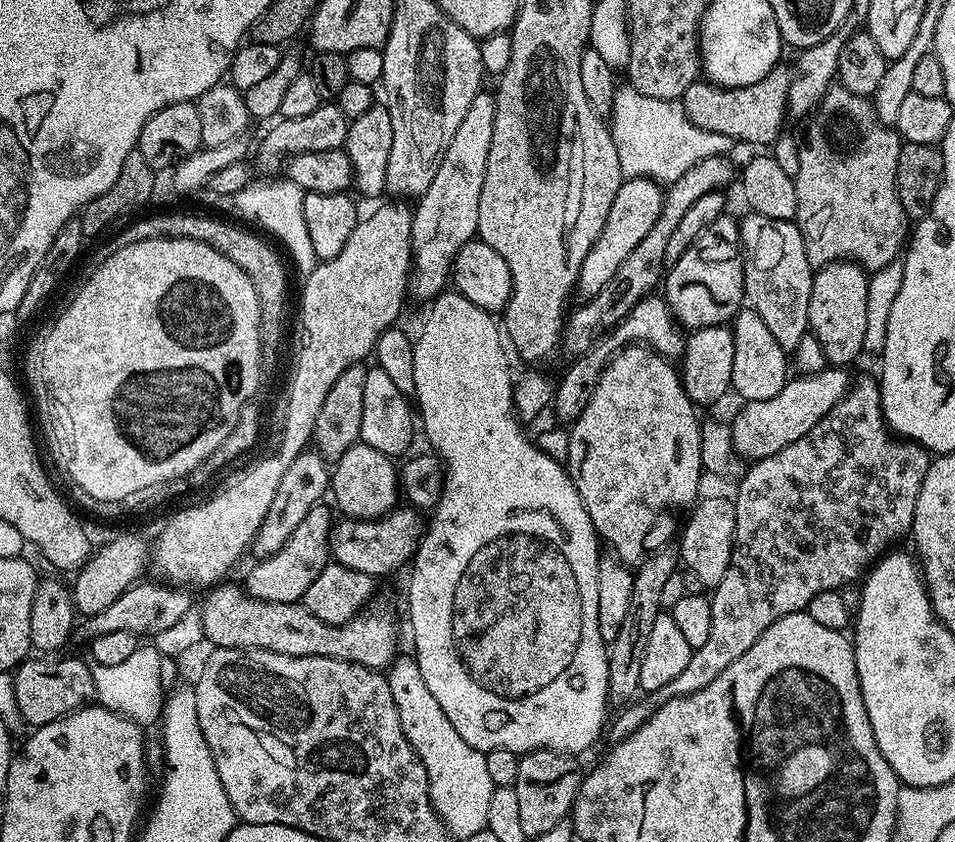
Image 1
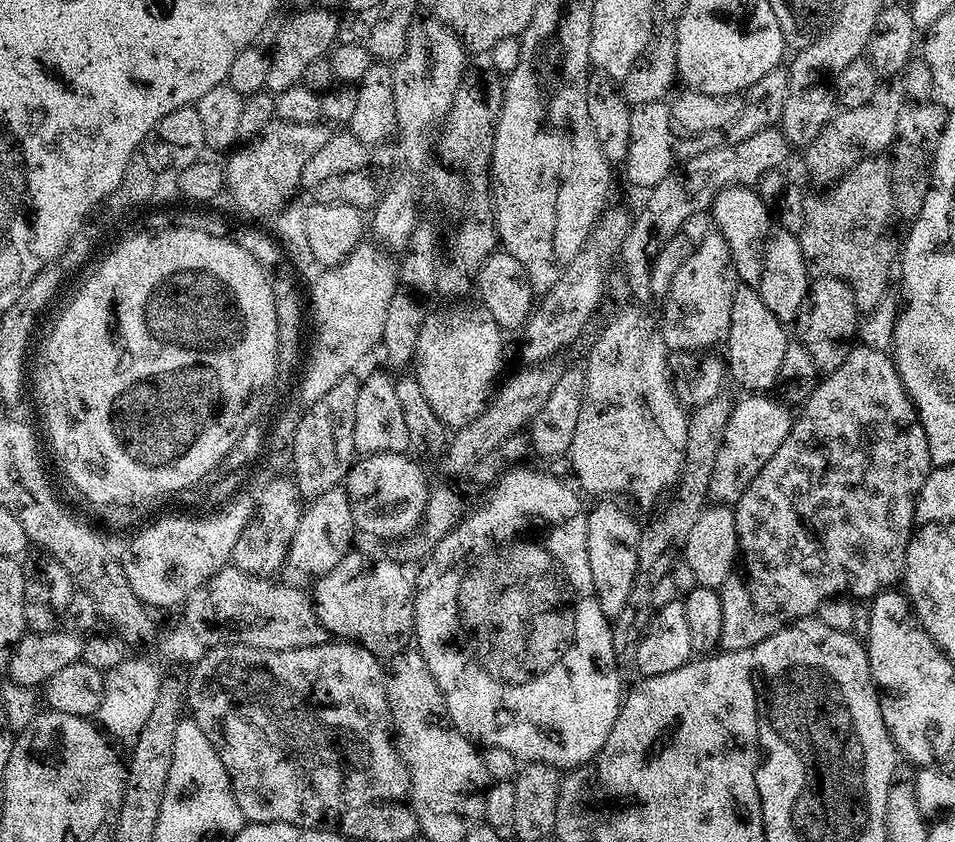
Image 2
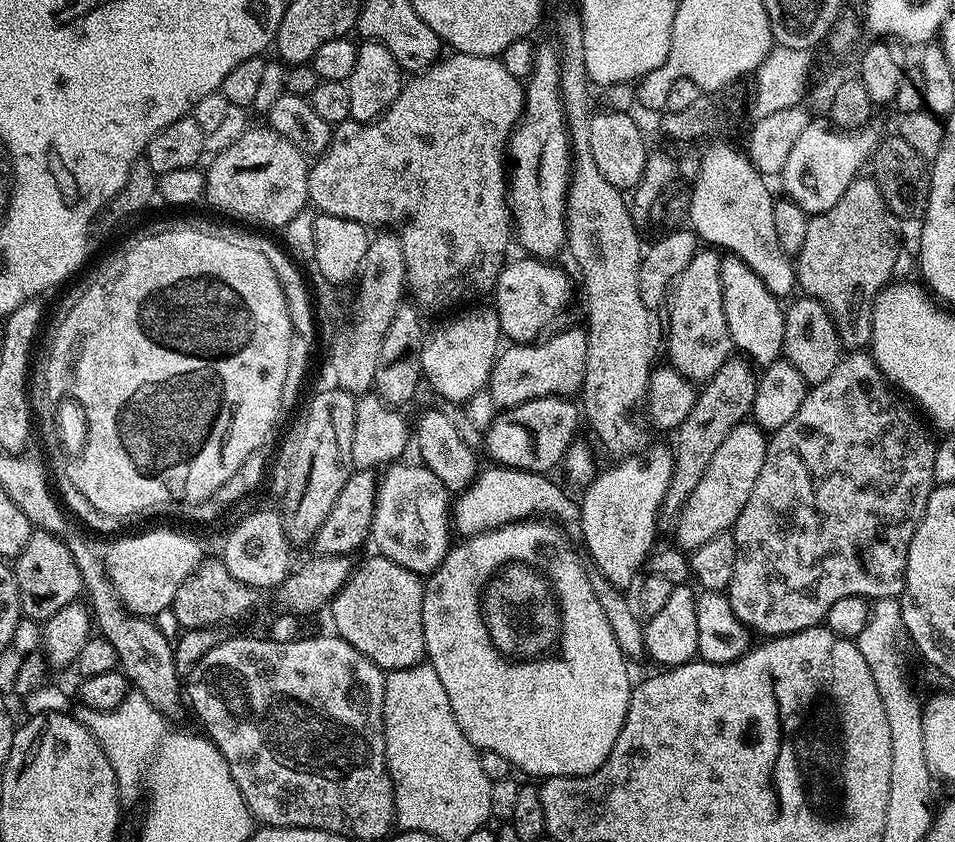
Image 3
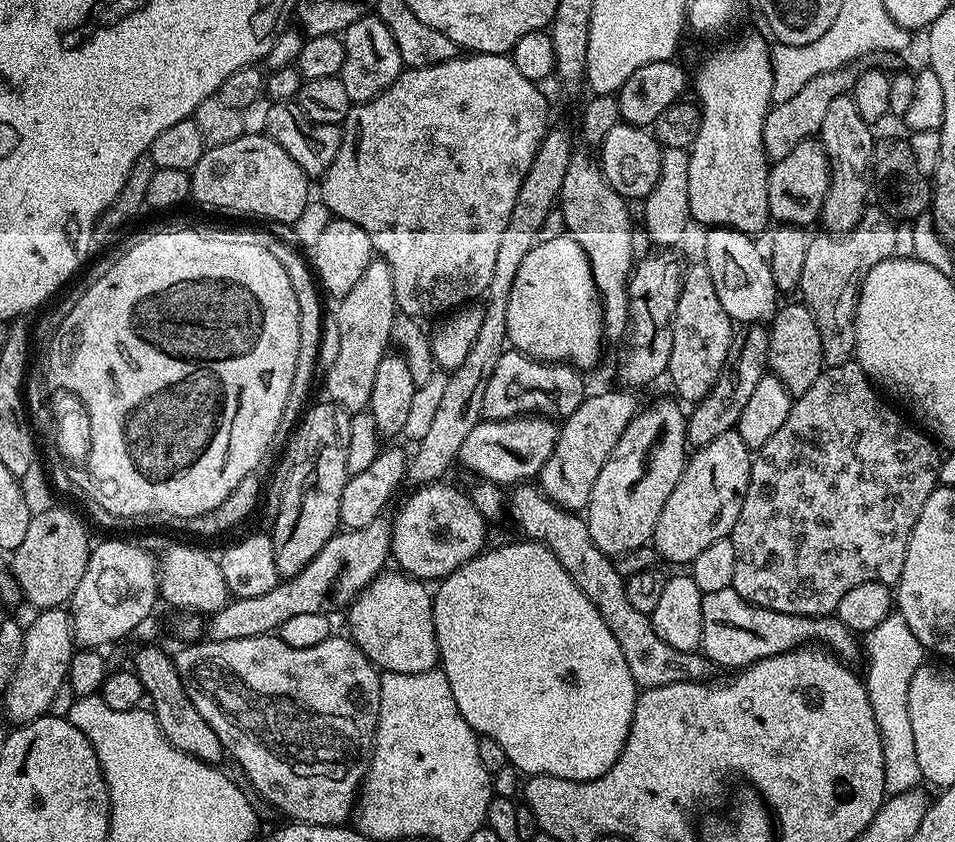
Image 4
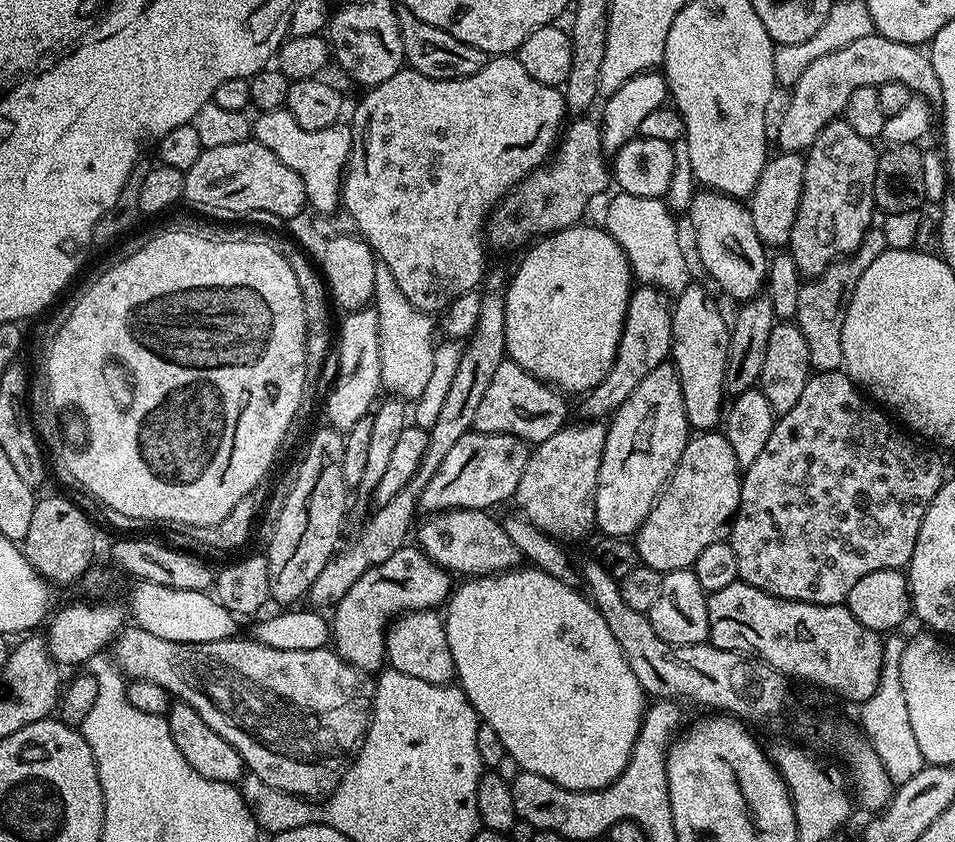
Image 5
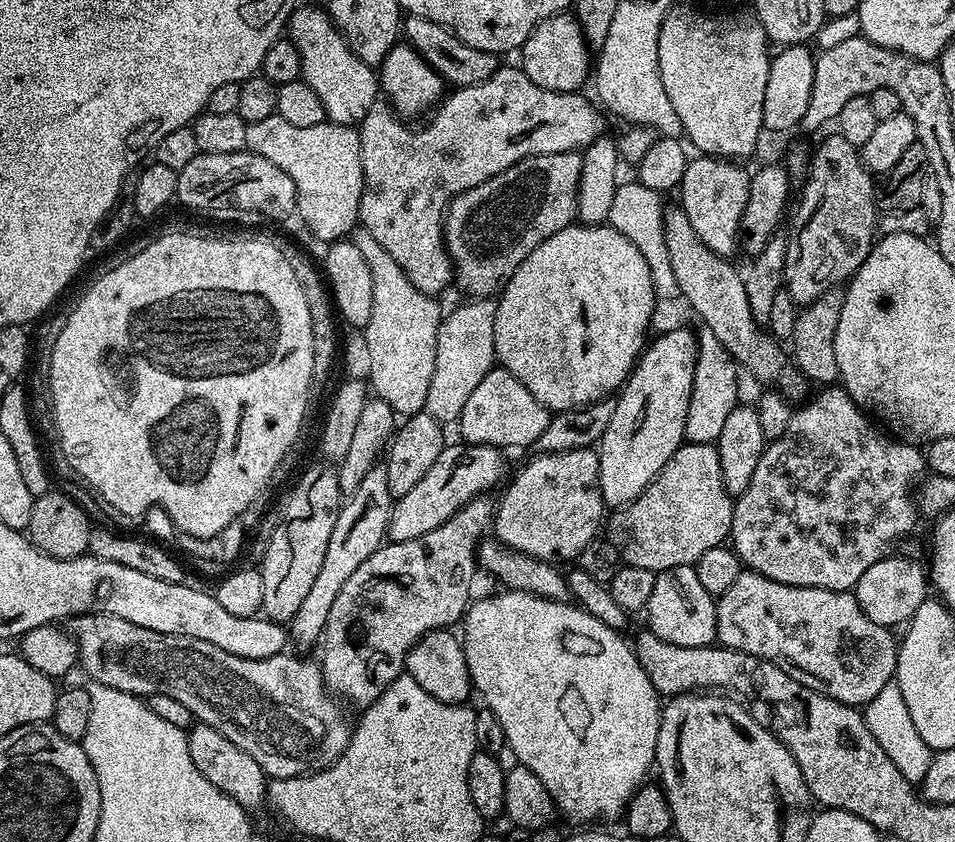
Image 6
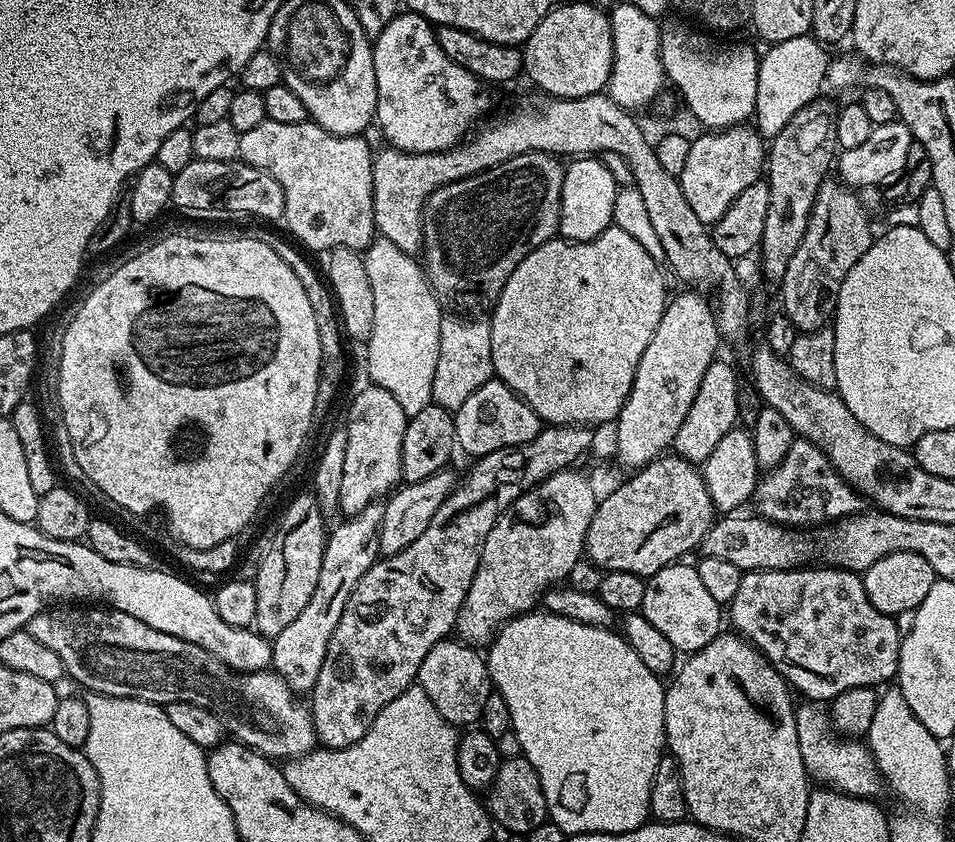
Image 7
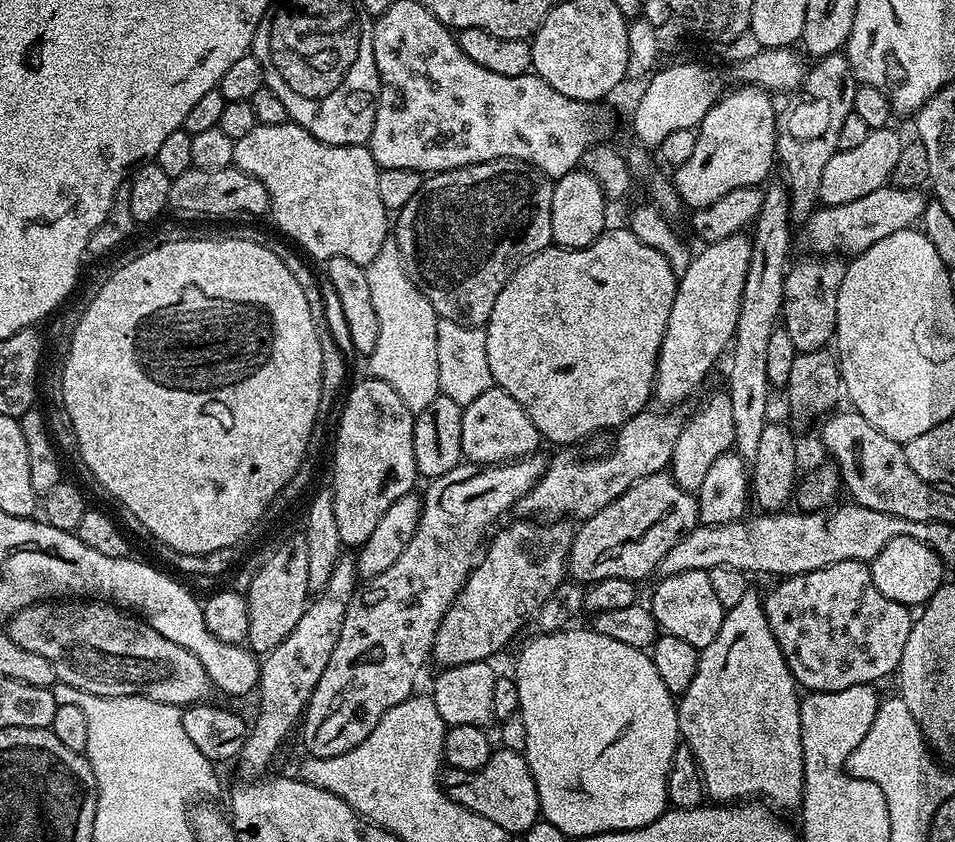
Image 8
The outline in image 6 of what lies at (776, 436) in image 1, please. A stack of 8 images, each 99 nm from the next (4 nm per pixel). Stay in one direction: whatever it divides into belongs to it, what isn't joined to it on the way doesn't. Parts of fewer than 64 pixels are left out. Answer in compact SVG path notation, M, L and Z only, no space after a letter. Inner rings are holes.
M685 442L672 455L670 462L662 466L652 485L641 496L607 517L606 536L620 551L621 561L630 566L643 566L645 570L655 573L665 572L674 566L695 566L706 550L721 547L729 539L733 503L733 497L729 496L722 482L722 462L718 458L715 444Z

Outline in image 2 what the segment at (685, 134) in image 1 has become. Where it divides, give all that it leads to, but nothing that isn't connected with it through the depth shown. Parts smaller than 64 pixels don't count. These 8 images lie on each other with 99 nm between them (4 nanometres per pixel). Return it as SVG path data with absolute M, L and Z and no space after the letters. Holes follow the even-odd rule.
M781 66L758 78L753 88L748 89L746 103L741 107L740 113L728 123L727 128L723 131L707 132L701 136L689 136L685 140L678 138L672 131L667 103L641 104L633 107L629 116L630 150L624 159L622 171L628 175L630 183L637 184L641 190L650 189L662 182L662 178L666 178L666 174L670 174L679 161L687 160L689 156L702 154L702 150L710 150L723 143L737 144L750 138L750 134L758 134L763 128L779 125L782 105L786 103L787 97L788 70L787 67Z

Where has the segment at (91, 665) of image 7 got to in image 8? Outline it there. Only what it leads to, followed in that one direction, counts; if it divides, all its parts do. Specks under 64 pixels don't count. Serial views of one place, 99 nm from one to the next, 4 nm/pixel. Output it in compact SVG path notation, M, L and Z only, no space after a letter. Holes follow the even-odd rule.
M72 598L67 602L41 602L39 604L31 604L22 610L18 610L8 619L6 635L10 638L10 642L22 646L25 650L31 650L34 654L42 654L42 658L46 658L46 662L50 662L50 666L54 666L54 674L59 683L69 684L78 690L86 690L90 694L98 694L99 696L145 696L159 704L187 706L207 701L211 697L208 695L214 692L212 680L206 674L202 662L198 662L198 658L194 654L190 654L190 650L178 646L178 642L170 642L170 638L162 638L162 634L158 634L158 630L154 630L147 622L140 619L139 616L129 614L127 611L121 610L108 602L85 602L80 598Z

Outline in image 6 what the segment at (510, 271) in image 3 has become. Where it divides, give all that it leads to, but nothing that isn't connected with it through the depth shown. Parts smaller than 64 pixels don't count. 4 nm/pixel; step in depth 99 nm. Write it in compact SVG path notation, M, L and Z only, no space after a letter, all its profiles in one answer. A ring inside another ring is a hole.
M573 222L567 228L558 230L558 234L550 234L550 238L542 242L542 246L530 250L522 266L514 270L514 274L504 285L503 292L499 293L494 318L494 346L499 367L510 370L510 374L514 374L514 378L518 378L518 382L522 382L522 386L526 386L526 390L530 390L530 394L534 394L534 398L538 398L538 402L542 402L542 406L552 414L565 412L571 408L585 408L587 404L609 399L613 394L619 393L628 381L632 367L646 347L644 335L652 324L652 311L655 310L656 304L658 305L658 297L654 290L654 282L650 278L650 266L646 266L646 258L642 258L638 246L634 246L630 238L618 234L618 230L611 226Z

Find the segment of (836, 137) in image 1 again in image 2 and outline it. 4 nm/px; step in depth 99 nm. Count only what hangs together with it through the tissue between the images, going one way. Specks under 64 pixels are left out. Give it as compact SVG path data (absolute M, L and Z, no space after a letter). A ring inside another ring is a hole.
M869 156L859 160L849 172L827 189L825 196L809 195L804 201L806 206L806 222L798 234L800 249L804 259L813 269L825 276L836 276L850 286L856 299L856 307L861 313L867 314L882 302L889 291L888 279L893 279L894 269L902 251L902 240L896 237L896 207L894 194L890 190L890 170L888 160L880 156Z

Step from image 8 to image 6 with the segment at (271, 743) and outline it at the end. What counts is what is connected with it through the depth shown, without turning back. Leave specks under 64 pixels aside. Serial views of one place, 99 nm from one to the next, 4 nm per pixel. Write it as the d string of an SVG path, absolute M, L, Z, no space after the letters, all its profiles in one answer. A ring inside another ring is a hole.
M377 462L370 470L366 470L366 478L358 482L358 490L350 493L340 505L340 513L326 546L326 558L318 570L318 579L307 592L302 606L298 606L298 614L294 614L290 621L290 640L293 645L308 648L323 637L324 627L330 618L330 606L334 606L338 590L342 590L350 574L354 574L354 570L358 570L358 566L362 566L362 562L366 562L366 558L370 558L370 554L374 554L385 543L393 503L390 481L386 479L386 466L383 462Z

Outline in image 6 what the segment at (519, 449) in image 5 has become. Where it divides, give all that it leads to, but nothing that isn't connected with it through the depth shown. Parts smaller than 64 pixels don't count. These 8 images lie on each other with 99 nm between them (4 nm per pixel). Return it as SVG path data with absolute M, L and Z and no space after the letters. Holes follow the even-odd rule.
M455 443L445 446L434 466L430 466L430 471L393 503L387 535L391 543L410 542L414 538L422 538L422 534L430 534L430 530L438 530L438 526L442 526L442 522L449 520L459 508L478 496L491 493L491 488L500 479L505 479L505 453L501 449L481 444Z

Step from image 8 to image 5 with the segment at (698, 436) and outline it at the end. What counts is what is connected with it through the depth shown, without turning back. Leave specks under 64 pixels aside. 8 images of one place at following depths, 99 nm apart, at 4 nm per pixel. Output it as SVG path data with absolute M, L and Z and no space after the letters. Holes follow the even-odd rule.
M696 282L689 283L685 292L679 293L672 304L672 350L670 363L676 367L676 373L682 386L682 402L686 406L688 427L692 430L712 430L721 423L722 413L726 408L726 393L724 391L724 375L728 369L728 338L730 324L720 313L720 308L708 297L704 288L699 288Z

